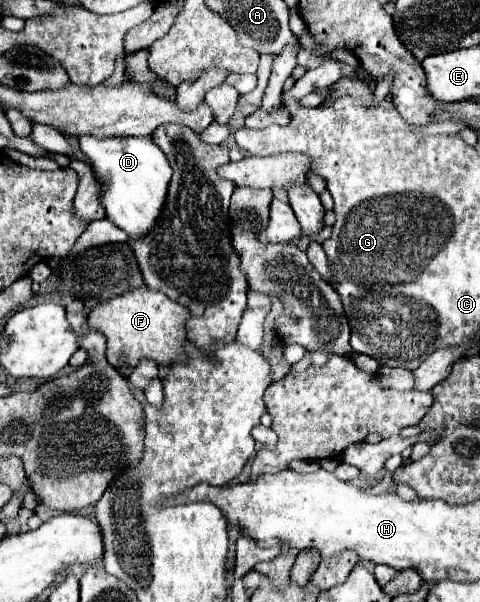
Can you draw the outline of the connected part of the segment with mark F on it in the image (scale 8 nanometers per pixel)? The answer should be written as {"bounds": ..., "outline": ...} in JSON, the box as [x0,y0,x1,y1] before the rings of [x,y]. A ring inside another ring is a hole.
{"bounds":[88,286,190,378],"outline":[[[142,286],[138,290],[130,290],[118,298],[112,298],[104,304],[98,304],[88,314],[88,326],[96,332],[102,332],[108,342],[106,358],[108,362],[128,378],[130,370],[138,366],[140,360],[148,358],[160,366],[172,366],[176,362],[186,360],[186,320],[190,310],[170,300],[164,292],[148,290]]]}

